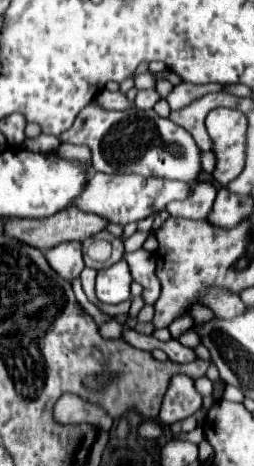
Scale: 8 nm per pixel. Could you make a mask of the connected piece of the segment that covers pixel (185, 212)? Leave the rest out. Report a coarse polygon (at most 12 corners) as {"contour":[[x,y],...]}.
{"contour":[[199,181],[185,201],[171,201],[171,217],[203,221],[209,217],[217,189]]}

